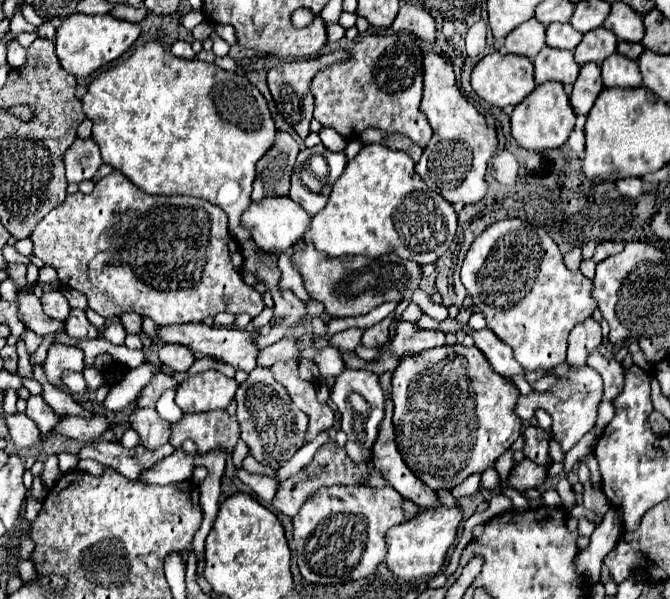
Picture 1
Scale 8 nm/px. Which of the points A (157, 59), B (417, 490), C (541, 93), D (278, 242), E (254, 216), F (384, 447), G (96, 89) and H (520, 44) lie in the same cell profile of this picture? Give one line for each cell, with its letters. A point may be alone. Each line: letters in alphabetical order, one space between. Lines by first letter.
A G
B F
C
D E
H

